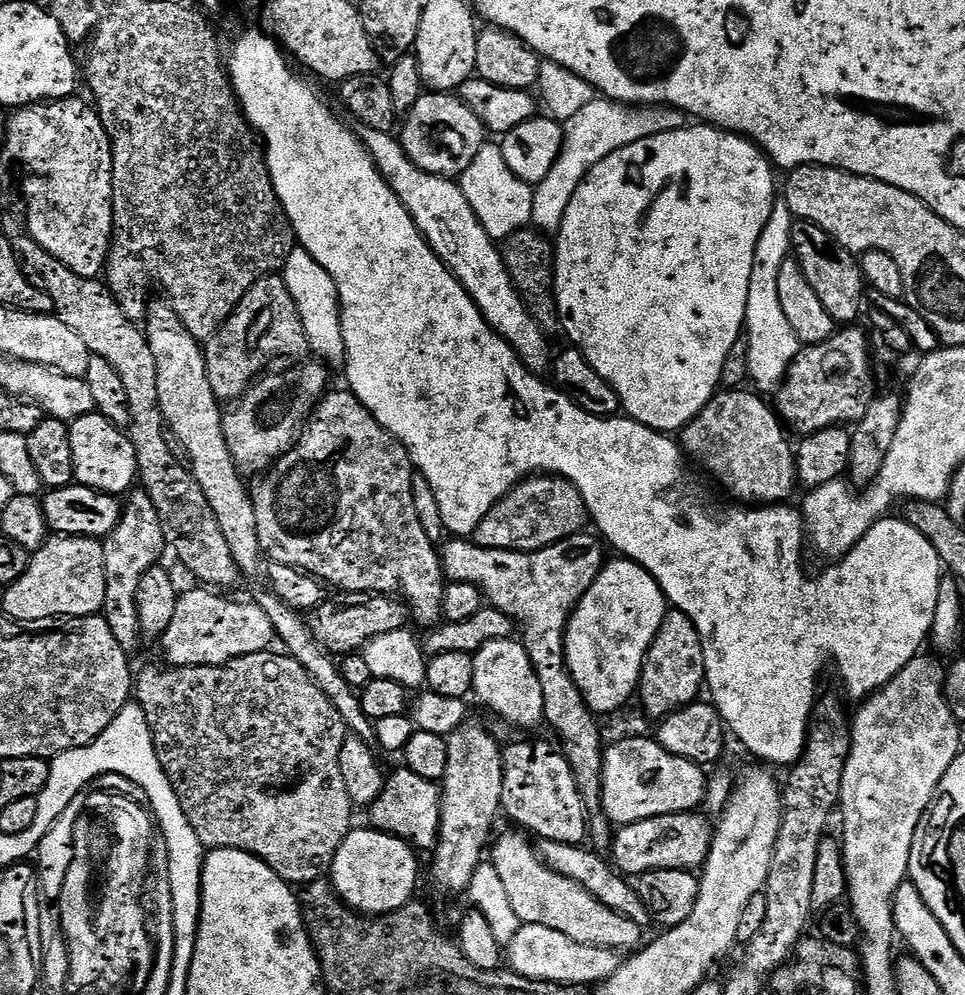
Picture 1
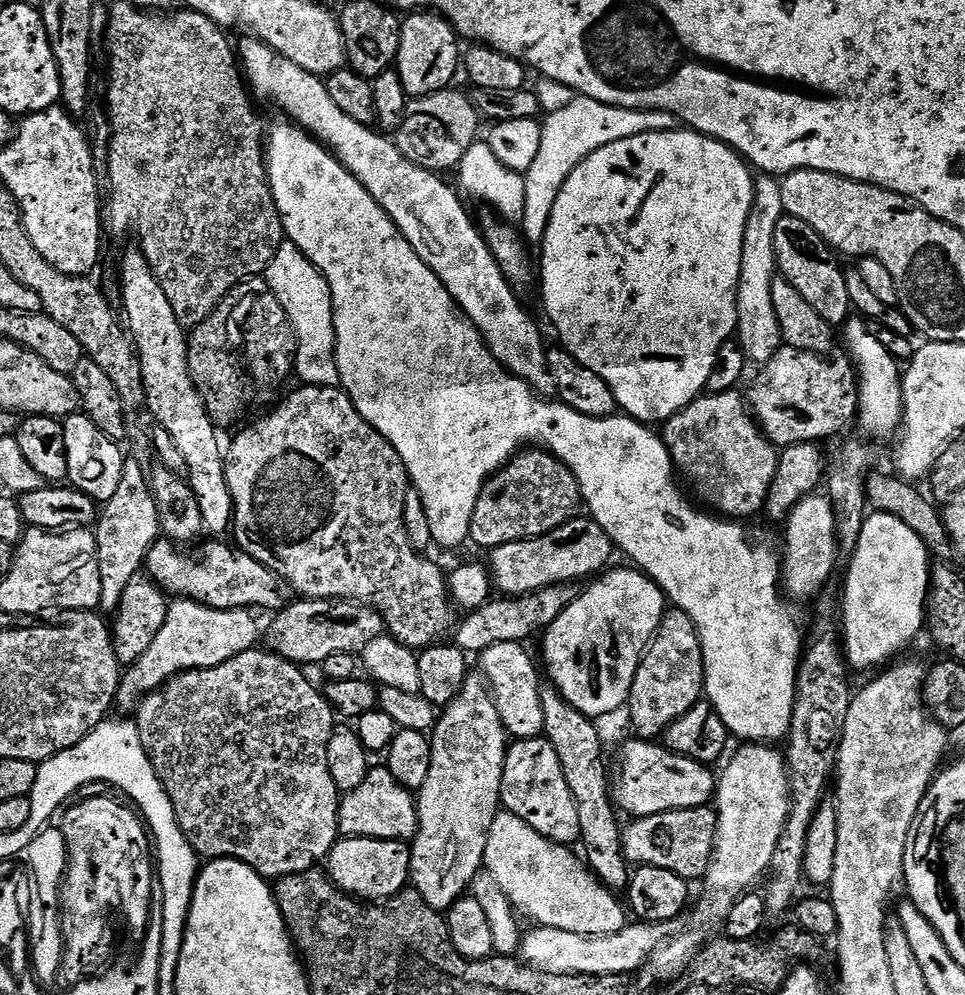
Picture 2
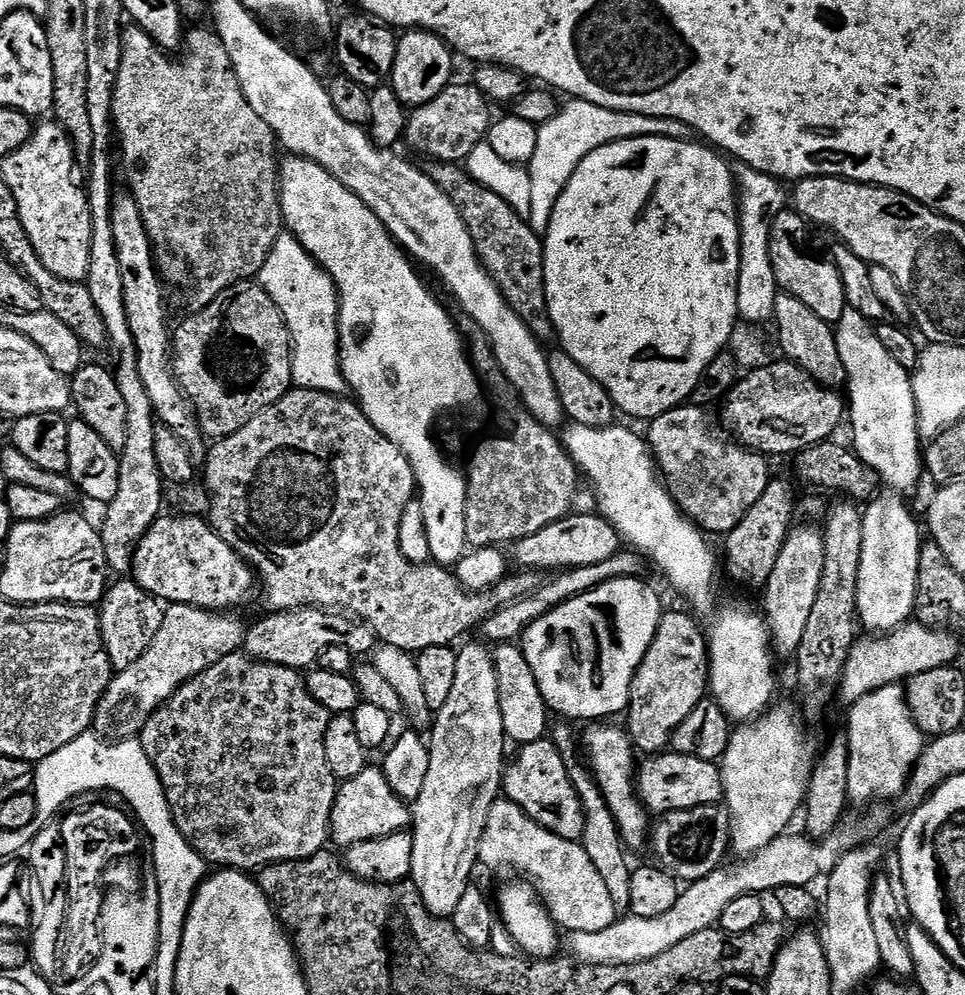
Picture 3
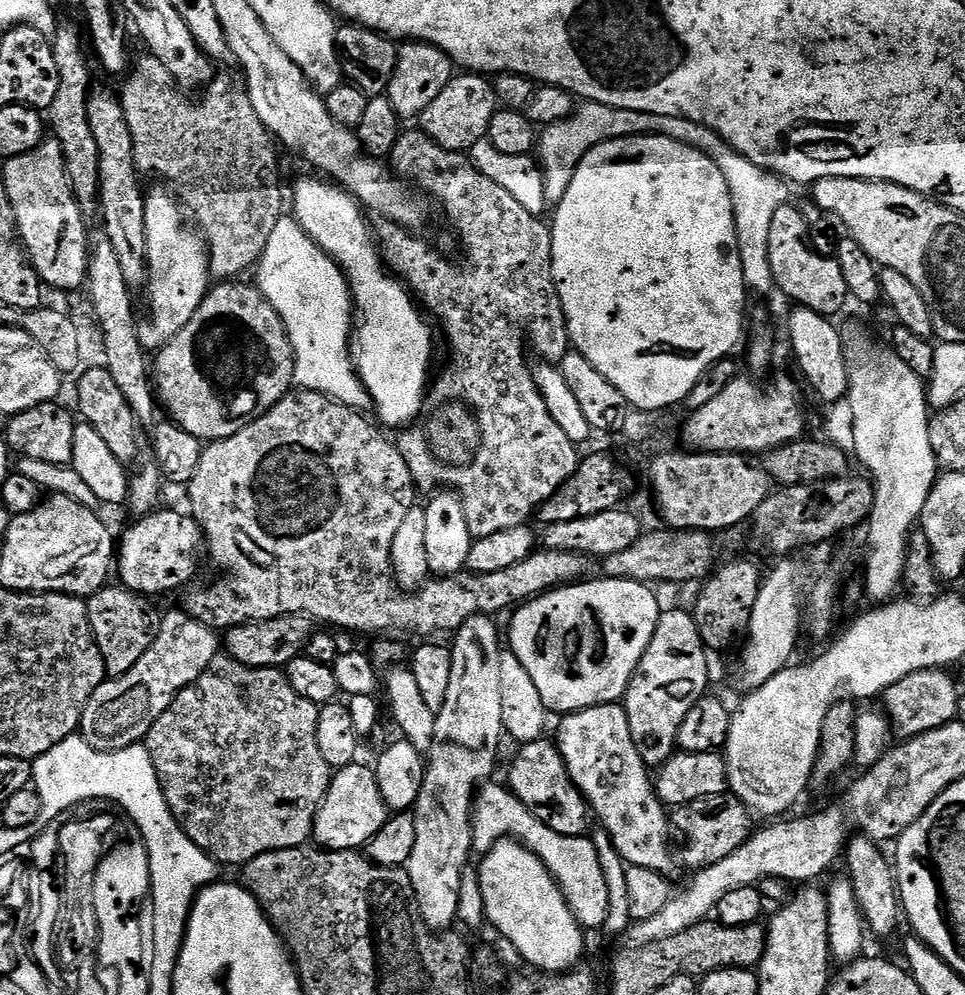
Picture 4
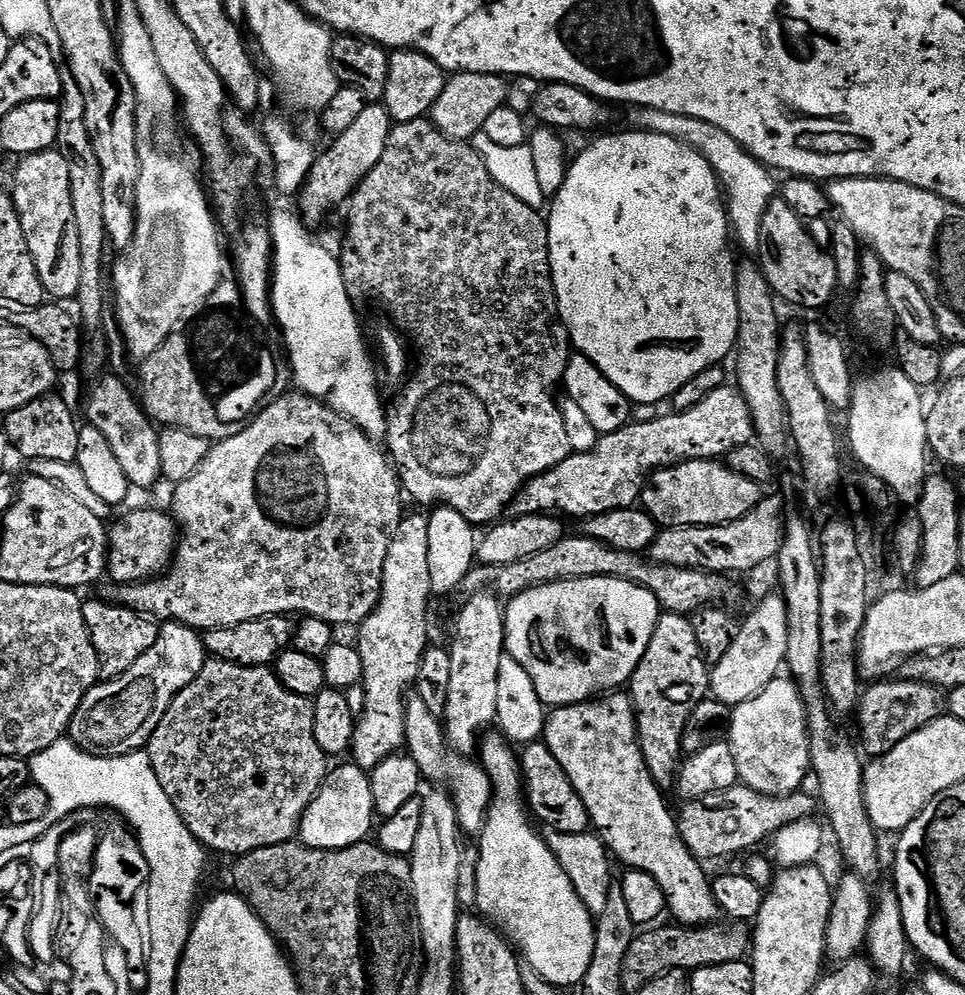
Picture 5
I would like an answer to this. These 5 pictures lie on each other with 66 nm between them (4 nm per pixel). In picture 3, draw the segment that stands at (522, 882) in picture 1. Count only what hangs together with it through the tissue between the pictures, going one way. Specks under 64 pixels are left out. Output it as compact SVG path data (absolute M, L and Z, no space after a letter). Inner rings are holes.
M498 798L490 806L480 839L479 863L488 868L513 868L516 871L513 873L526 878L527 883L539 892L553 920L561 929L568 928L569 933L606 930L606 926L610 926L618 918L614 898L610 898L610 890L606 890L606 882L602 882L594 862L590 862L590 854L586 854L583 843L567 840L546 830L529 818L513 800Z

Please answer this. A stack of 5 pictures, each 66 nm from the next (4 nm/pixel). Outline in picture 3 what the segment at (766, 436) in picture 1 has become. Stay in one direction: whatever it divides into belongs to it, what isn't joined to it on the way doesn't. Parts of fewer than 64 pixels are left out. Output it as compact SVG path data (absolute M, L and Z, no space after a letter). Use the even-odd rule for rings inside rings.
M685 402L679 408L666 410L666 414L654 417L647 425L646 443L658 465L664 487L674 498L681 512L691 518L697 528L704 529L705 533L727 534L742 522L743 516L765 493L774 472L768 469L770 460L767 455L745 447L735 439L729 438L723 431L716 432L711 418L704 412L707 411L703 407L691 402Z

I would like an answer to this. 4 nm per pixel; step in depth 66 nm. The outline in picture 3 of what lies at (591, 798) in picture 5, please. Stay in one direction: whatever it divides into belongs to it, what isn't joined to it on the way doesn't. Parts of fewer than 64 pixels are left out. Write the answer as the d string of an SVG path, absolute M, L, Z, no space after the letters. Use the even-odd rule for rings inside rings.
M592 722L582 732L582 748L587 763L592 769L592 779L596 781L606 806L614 814L614 822L620 831L625 849L640 848L650 840L650 812L637 795L638 756L632 747L632 739L623 727L615 728L612 722Z

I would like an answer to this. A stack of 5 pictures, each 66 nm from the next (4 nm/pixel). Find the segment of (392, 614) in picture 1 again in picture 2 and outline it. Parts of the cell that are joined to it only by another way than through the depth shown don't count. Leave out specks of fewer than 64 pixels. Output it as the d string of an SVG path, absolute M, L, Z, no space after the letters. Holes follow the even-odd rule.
M300 598L279 609L272 620L271 651L297 666L323 665L331 655L360 654L379 636L385 635L384 619L377 608L358 600L309 600Z

